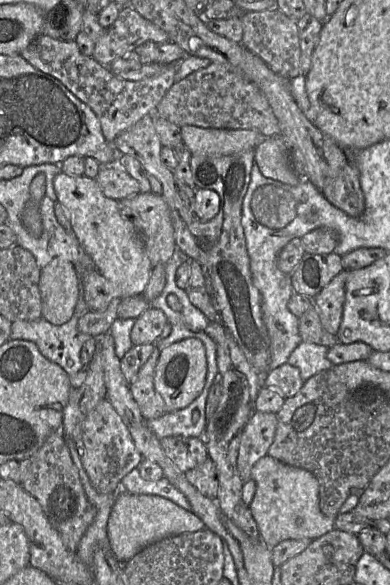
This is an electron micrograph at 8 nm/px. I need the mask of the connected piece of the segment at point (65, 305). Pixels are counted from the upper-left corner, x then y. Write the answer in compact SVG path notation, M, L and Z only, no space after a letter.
M55 257L40 270L42 317L63 325L73 316L79 296L79 276L69 261Z

